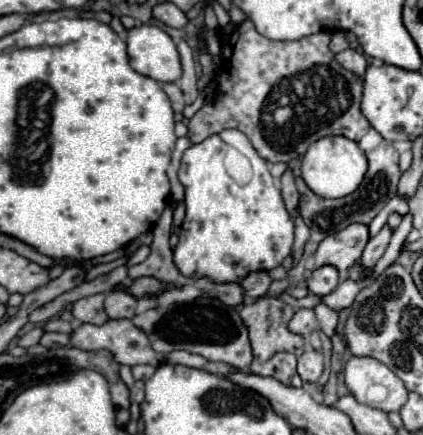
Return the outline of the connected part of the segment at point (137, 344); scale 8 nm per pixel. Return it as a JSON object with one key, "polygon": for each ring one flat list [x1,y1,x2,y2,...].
{"polygon":[[108,320,102,326,94,326,94,324,80,324,74,332,72,332,72,346,82,348,82,350,108,350,112,352,114,360,118,364,126,364,126,366,136,366,136,364,152,364,152,366,160,366,164,362,164,354,158,354,152,350,148,336,138,330,132,320]]}

